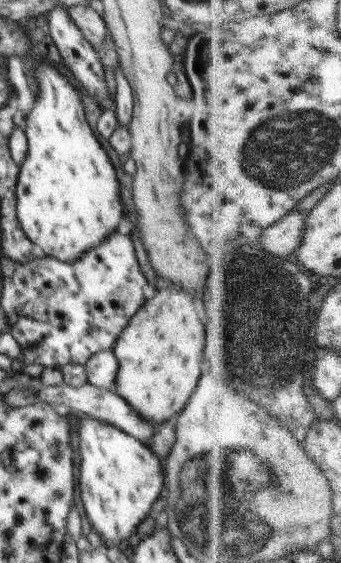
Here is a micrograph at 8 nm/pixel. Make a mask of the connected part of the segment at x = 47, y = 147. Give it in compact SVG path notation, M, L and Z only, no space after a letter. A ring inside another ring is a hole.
M40 61L34 67L34 77L38 81L38 97L32 111L24 117L28 151L26 159L19 166L16 215L27 238L38 245L46 256L62 263L74 263L86 251L102 245L106 237L114 233L114 229L121 230L128 226L125 209L120 205L122 197L116 169L86 120L81 93L50 64L48 61ZM120 219L124 221L124 227L118 227Z

